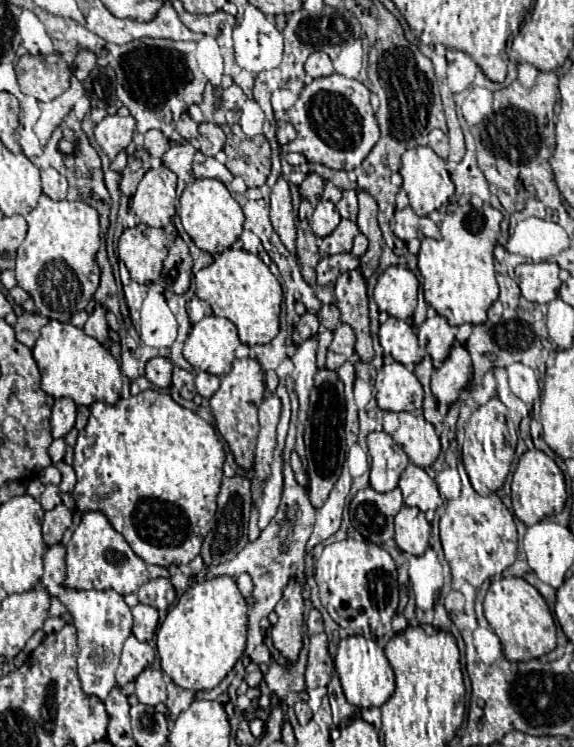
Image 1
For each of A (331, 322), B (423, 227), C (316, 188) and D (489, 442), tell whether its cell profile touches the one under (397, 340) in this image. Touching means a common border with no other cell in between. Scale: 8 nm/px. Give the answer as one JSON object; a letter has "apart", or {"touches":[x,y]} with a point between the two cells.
{"A":"apart","B":"apart","C":"apart","D":"apart"}

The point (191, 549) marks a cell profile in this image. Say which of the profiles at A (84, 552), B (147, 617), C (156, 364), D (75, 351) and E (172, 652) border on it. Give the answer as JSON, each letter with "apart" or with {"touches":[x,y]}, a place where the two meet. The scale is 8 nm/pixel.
{"A":{"touches":[118,532]},"B":"apart","C":{"touches":[160,389]},"D":{"touches":[105,403]},"E":"apart"}

